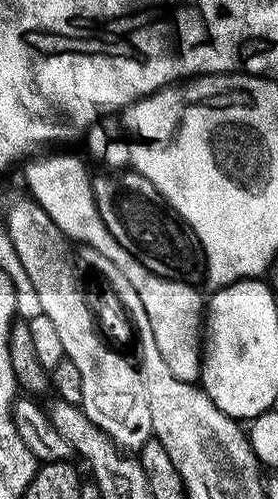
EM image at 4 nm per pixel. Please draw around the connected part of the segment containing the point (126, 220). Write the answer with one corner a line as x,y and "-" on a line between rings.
111,170
107,176
96,175
91,181
93,198
101,214
101,222
149,271
167,280
199,282
205,276
203,248
191,227
173,210
157,186
134,170

